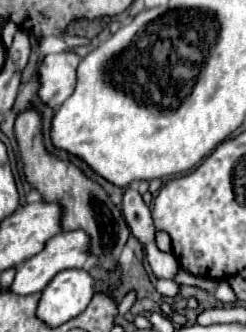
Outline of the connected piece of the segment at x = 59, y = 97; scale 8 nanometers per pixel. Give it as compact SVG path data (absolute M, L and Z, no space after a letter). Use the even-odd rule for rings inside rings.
M71 51L47 55L37 67L39 101L51 109L57 109L75 89L75 69L79 57Z

